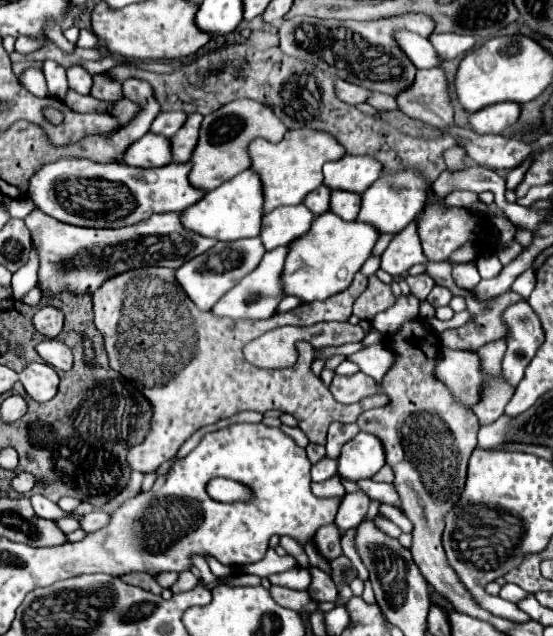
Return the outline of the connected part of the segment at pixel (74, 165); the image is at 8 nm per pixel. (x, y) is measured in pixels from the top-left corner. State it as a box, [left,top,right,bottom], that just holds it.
[28,160,206,228]

